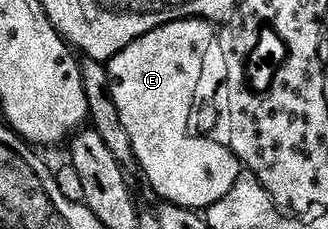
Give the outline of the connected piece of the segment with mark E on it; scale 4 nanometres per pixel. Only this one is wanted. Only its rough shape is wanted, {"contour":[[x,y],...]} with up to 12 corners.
{"contour":[[171,21],[107,62],[139,172],[207,211],[238,179],[192,133],[218,33]]}

